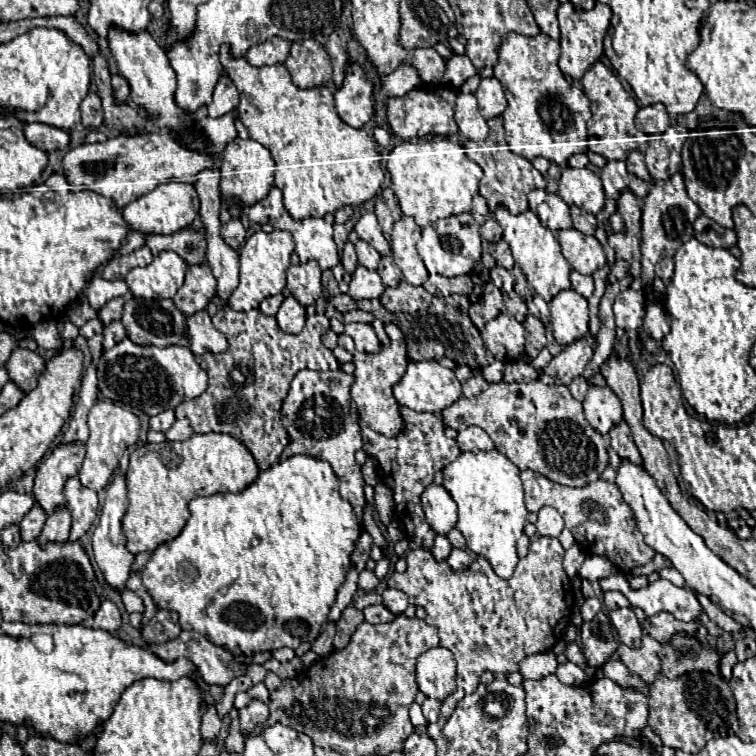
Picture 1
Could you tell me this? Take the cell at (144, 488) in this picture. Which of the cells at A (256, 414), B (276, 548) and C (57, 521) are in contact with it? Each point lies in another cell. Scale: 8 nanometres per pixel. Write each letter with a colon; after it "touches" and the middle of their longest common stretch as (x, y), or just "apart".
A: touches (235, 439)
B: touches (198, 497)
C: apart

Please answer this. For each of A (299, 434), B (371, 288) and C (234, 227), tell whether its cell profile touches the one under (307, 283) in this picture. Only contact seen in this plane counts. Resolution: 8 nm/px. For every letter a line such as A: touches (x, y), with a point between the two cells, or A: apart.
A: apart
B: apart
C: apart

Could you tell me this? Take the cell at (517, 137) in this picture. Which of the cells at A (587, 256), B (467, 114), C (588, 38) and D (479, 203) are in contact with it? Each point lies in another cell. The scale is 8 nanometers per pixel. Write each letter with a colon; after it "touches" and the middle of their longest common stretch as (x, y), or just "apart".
A: apart
B: apart
C: touches (559, 66)
D: apart

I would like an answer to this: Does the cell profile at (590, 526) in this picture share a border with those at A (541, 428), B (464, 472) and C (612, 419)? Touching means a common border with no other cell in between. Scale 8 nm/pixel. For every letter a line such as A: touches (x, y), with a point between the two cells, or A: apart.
A: touches (556, 481)
B: touches (523, 492)
C: apart

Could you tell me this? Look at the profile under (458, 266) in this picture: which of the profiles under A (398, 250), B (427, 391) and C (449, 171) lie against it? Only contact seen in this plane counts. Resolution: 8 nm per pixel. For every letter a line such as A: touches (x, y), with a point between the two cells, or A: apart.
A: touches (419, 254)
B: apart
C: touches (446, 217)

